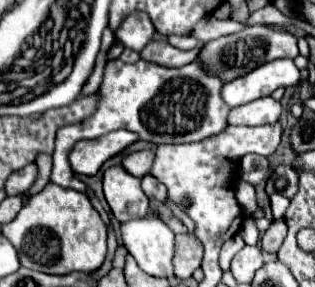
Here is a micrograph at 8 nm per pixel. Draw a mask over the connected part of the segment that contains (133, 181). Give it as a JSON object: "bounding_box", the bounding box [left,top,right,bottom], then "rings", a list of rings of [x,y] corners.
{"bounding_box":[103,166,149,222],"rings":[[[111,166],[109,170],[105,170],[103,192],[113,216],[119,222],[147,216],[149,198],[141,190],[139,178],[127,174],[123,166]]]}

